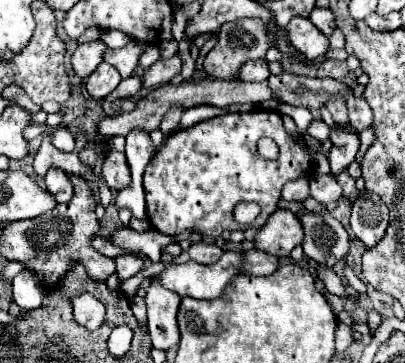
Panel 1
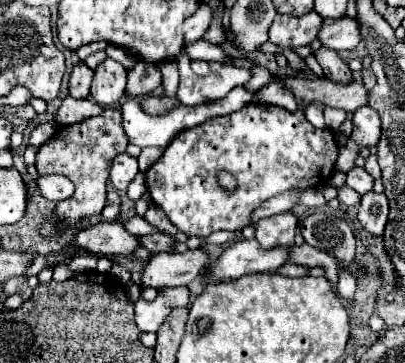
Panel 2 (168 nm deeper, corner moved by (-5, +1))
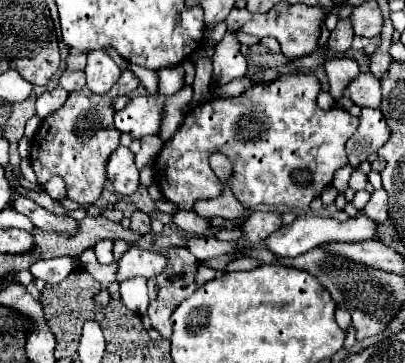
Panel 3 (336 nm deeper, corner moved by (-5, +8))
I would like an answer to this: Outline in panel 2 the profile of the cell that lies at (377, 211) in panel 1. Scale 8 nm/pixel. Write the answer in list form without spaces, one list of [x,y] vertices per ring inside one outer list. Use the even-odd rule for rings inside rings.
[[[369,191],[363,195],[361,199],[361,207],[359,207],[359,223],[363,225],[365,231],[369,231],[371,235],[383,235],[385,223],[387,223],[387,197],[383,193],[375,193]]]

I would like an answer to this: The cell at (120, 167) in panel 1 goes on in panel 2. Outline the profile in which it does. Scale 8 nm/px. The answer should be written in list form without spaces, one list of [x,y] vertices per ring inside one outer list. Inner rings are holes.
[[[121,153],[113,159],[113,165],[111,165],[111,183],[115,189],[119,191],[125,191],[127,185],[135,179],[137,175],[137,159],[129,157],[127,153]]]

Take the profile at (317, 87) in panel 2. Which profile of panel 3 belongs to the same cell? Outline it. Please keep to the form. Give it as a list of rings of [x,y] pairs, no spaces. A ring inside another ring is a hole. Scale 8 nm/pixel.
[[[371,72],[359,74],[357,78],[353,78],[347,84],[347,88],[343,90],[343,96],[351,98],[357,106],[379,108],[379,102],[381,102],[381,84],[379,84],[379,78],[373,76]]]

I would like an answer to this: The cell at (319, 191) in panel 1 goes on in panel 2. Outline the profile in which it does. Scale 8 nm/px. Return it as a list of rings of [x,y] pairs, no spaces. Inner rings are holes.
[[[341,187],[339,189],[339,201],[341,203],[345,203],[347,207],[355,207],[355,205],[359,205],[359,201],[361,201],[361,195],[355,191],[355,189],[351,189],[351,187]]]

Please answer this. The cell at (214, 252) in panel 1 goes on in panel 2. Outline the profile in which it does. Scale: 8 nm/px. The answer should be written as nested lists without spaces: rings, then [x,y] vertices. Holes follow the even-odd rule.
[[[185,251],[185,253],[157,253],[145,263],[141,271],[143,287],[179,287],[189,285],[207,265],[209,257],[205,251]]]

